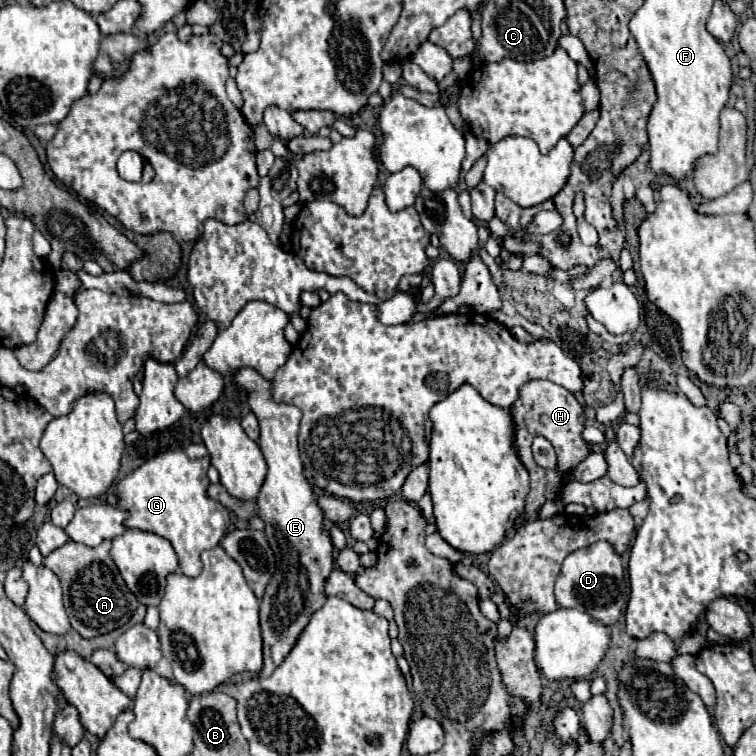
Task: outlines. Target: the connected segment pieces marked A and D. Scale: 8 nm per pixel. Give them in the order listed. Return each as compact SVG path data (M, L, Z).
M69 540L65 546L53 550L43 560L43 564L49 570L53 570L61 580L63 604L69 622L73 630L77 630L83 638L95 638L125 626L139 606L133 592L125 586L125 580L121 578L109 550L111 550L111 540L105 540L95 548Z
M595 542L569 554L563 560L561 572L555 582L555 598L561 608L577 608L593 614L603 624L611 626L627 606L629 588L625 584L625 572L621 556L613 550L611 542Z

